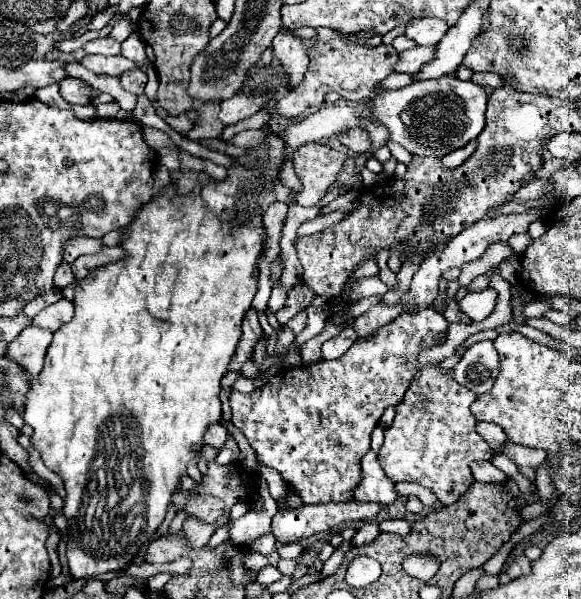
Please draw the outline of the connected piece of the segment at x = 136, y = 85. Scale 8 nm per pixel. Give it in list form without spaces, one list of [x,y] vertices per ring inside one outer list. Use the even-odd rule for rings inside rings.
[[[141,69],[127,71],[127,73],[125,73],[125,75],[121,75],[119,79],[123,89],[130,91],[137,96],[144,93],[145,86],[148,82],[148,76],[145,75]]]

